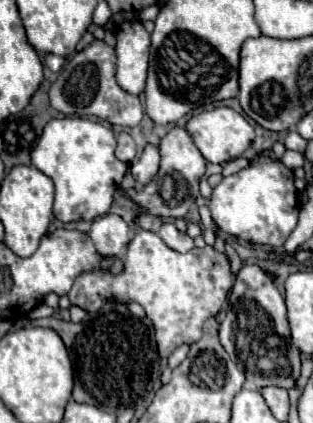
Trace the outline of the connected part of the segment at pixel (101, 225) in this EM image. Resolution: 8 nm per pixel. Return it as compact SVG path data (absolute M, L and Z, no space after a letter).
M105 213L97 217L91 225L89 237L93 239L97 251L101 255L121 255L131 241L129 225L113 213Z

